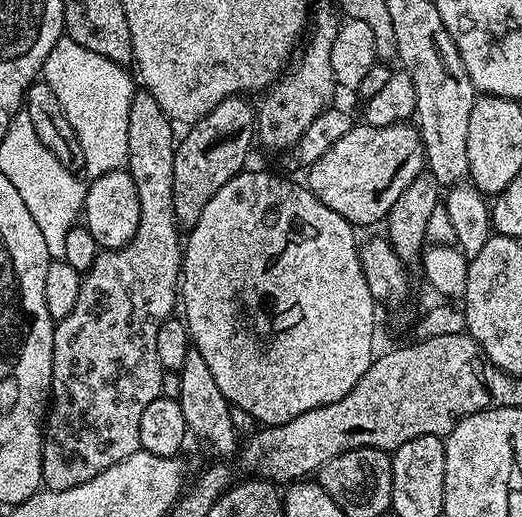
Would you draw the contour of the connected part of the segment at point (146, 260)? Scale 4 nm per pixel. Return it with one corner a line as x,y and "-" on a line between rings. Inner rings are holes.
136,91
129,107
129,147
127,148
127,164
125,166
130,173
133,183
137,187
137,199
141,203
141,219
137,223
137,235
125,247
120,249
105,249
98,255
89,267
89,271
83,274
81,283
81,295
77,295
77,304
65,319
55,322
53,331
53,375
51,376
51,395
49,398
49,416
46,418
45,436
43,439
43,458
41,459
41,471
43,472
43,485
48,489
65,491
69,487
77,487
81,483
89,483
101,471
121,463
121,459
129,459
129,455
140,452
141,449
141,414
145,407
153,403
163,392
164,368
161,359
157,359
157,331
161,331
161,323
165,323
177,309
177,290
181,285
183,272
184,242
181,240
181,226
175,217
173,207
173,159
175,158
175,146
177,144
176,126
171,118
161,111
157,99
146,91

